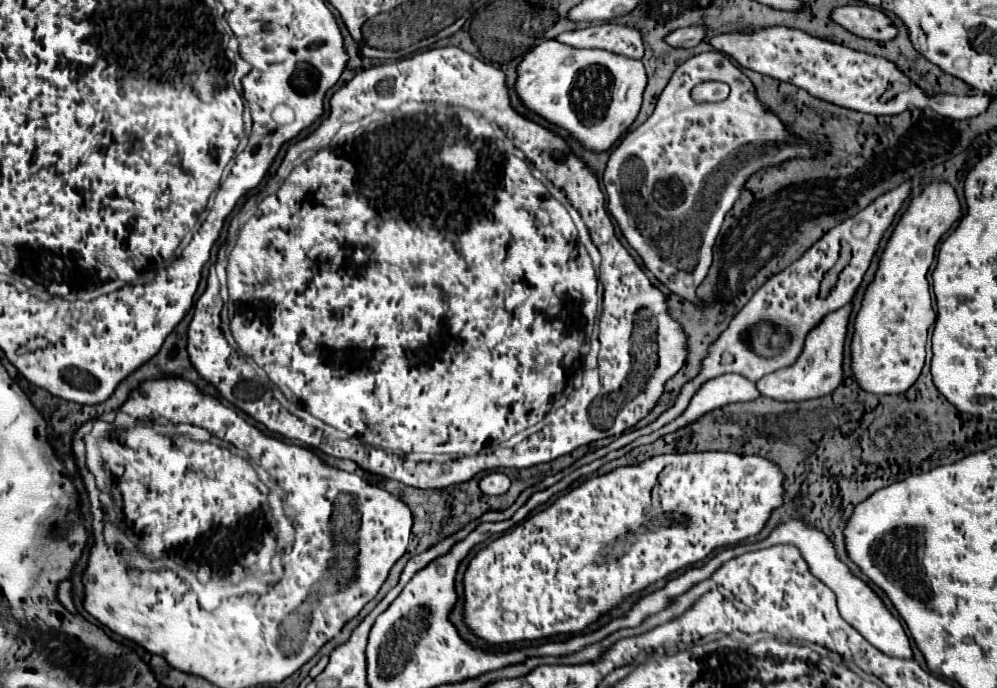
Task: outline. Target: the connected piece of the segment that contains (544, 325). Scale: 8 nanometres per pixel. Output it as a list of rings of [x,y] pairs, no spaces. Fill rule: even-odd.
[[[443,46],[443,48],[431,48],[431,49],[426,49],[426,50],[424,50],[424,51],[421,51],[421,52],[417,52],[417,53],[415,53],[415,54],[414,54],[414,55],[412,55],[412,56],[409,56],[409,57],[405,57],[405,58],[403,58],[403,59],[400,59],[400,60],[399,60],[399,61],[393,61],[393,62],[390,62],[390,61],[386,61],[386,62],[383,62],[383,63],[382,63],[382,64],[379,64],[379,65],[377,65],[377,66],[373,66],[373,68],[369,68],[369,70],[365,70],[365,72],[359,72],[359,76],[355,76],[355,78],[353,78],[353,80],[351,80],[351,82],[347,82],[347,84],[345,84],[345,86],[343,86],[343,88],[339,88],[339,90],[337,90],[337,92],[335,92],[335,94],[333,94],[333,98],[331,98],[331,114],[329,114],[329,118],[327,118],[327,120],[325,120],[325,122],[323,122],[323,124],[321,124],[321,126],[319,126],[319,128],[317,128],[317,130],[315,130],[315,132],[312,132],[312,133],[310,133],[310,134],[309,134],[309,135],[308,135],[308,136],[307,136],[307,137],[306,137],[306,138],[304,138],[304,139],[303,139],[303,140],[300,140],[300,141],[297,141],[297,142],[296,142],[296,143],[294,143],[294,144],[291,144],[291,145],[290,145],[290,146],[289,146],[289,148],[288,148],[288,150],[287,150],[287,152],[286,152],[286,155],[285,155],[285,157],[284,157],[284,159],[283,159],[283,161],[282,161],[282,163],[281,163],[281,165],[280,165],[280,167],[279,167],[279,168],[278,168],[278,170],[277,170],[277,172],[276,172],[276,174],[275,174],[275,175],[274,175],[274,176],[273,176],[273,177],[271,177],[271,178],[270,178],[270,179],[269,179],[269,181],[268,181],[268,182],[267,182],[267,188],[268,188],[268,189],[271,189],[271,190],[275,190],[275,189],[277,189],[277,192],[275,192],[275,194],[271,194],[271,196],[267,196],[267,198],[265,198],[265,200],[263,200],[263,202],[261,202],[261,204],[259,204],[259,208],[257,208],[257,212],[255,212],[255,216],[253,216],[253,218],[249,218],[249,220],[247,220],[247,224],[245,224],[245,226],[243,226],[243,228],[241,228],[241,232],[239,232],[239,238],[237,238],[237,244],[235,244],[235,248],[233,248],[233,250],[231,250],[231,254],[229,254],[229,266],[227,266],[227,284],[229,284],[229,302],[231,302],[231,306],[233,306],[233,314],[231,314],[231,330],[233,330],[233,335],[232,335],[232,333],[231,333],[231,330],[230,330],[230,328],[229,328],[229,327],[228,327],[228,325],[229,325],[229,324],[228,324],[228,323],[229,323],[229,322],[228,322],[228,320],[226,320],[226,319],[227,319],[227,318],[226,318],[226,317],[227,317],[227,316],[228,316],[228,315],[227,315],[227,311],[228,311],[228,307],[227,307],[227,305],[226,305],[226,304],[227,304],[227,303],[228,303],[228,289],[227,289],[227,288],[226,288],[226,287],[227,287],[227,286],[222,286],[222,288],[221,288],[221,284],[219,284],[219,278],[217,278],[217,272],[215,272],[215,268],[211,268],[211,270],[209,270],[209,280],[207,280],[207,287],[206,287],[206,288],[207,288],[207,290],[205,290],[205,292],[203,292],[203,294],[201,294],[201,296],[199,296],[199,300],[197,300],[197,302],[195,302],[195,312],[193,312],[193,322],[191,322],[191,324],[189,324],[189,332],[187,332],[187,338],[189,338],[189,344],[187,344],[187,350],[189,350],[189,358],[191,358],[191,362],[193,362],[193,366],[195,366],[195,368],[197,368],[197,372],[199,372],[199,374],[201,374],[201,376],[203,376],[203,378],[205,378],[205,380],[207,380],[207,382],[211,382],[211,384],[213,384],[213,386],[215,386],[215,388],[217,388],[217,390],[219,390],[219,394],[221,394],[221,396],[223,396],[223,398],[225,398],[225,400],[227,400],[227,402],[231,402],[231,404],[235,404],[235,406],[237,406],[237,408],[241,408],[241,410],[243,410],[243,412],[247,412],[247,414],[249,414],[249,416],[253,416],[253,418],[255,418],[255,420],[257,420],[257,422],[261,422],[261,424],[265,424],[265,426],[267,426],[267,428],[269,428],[269,430],[271,430],[271,432],[279,432],[279,434],[283,434],[283,436],[287,436],[287,438],[291,438],[291,436],[297,436],[297,438],[295,438],[295,440],[299,440],[299,442],[301,442],[301,444],[305,444],[305,446],[313,446],[313,448],[319,448],[319,450],[323,450],[323,452],[327,452],[327,454],[333,454],[333,456],[339,456],[339,458],[349,458],[349,460],[353,460],[353,462],[357,462],[357,464],[359,464],[359,466],[361,466],[361,468],[365,468],[365,470],[369,470],[369,472],[379,472],[379,474],[385,474],[385,476],[389,476],[389,478],[395,478],[395,480],[399,480],[399,482],[403,482],[403,484],[407,484],[407,486],[415,486],[415,488],[423,488],[423,490],[425,490],[425,488],[445,488],[445,486],[451,486],[451,482],[461,482],[461,480],[469,480],[469,478],[471,478],[471,476],[475,476],[475,474],[479,474],[479,472],[482,472],[482,471],[488,471],[488,470],[491,470],[491,469],[496,469],[496,468],[499,468],[499,467],[505,467],[505,468],[517,468],[517,469],[522,469],[522,468],[529,468],[529,466],[535,466],[535,464],[541,464],[541,462],[551,462],[551,460],[555,460],[555,458],[557,458],[557,456],[561,456],[561,454],[569,454],[569,452],[573,452],[573,450],[575,450],[575,448],[579,448],[579,446],[585,446],[585,444],[589,444],[589,442],[595,442],[595,440],[601,440],[601,438],[607,438],[607,436],[619,436],[619,434],[623,434],[623,432],[625,432],[625,430],[629,430],[629,429],[631,429],[631,428],[633,428],[633,427],[634,427],[634,426],[635,426],[635,425],[636,425],[636,424],[637,424],[637,422],[639,422],[639,420],[641,420],[641,418],[645,418],[645,416],[647,416],[647,414],[649,414],[649,410],[651,410],[651,408],[653,408],[653,406],[655,406],[655,404],[657,404],[657,400],[659,400],[659,396],[661,396],[661,394],[663,394],[663,384],[665,384],[665,382],[667,382],[667,380],[669,380],[669,378],[671,378],[671,376],[673,376],[673,374],[675,374],[675,372],[679,372],[679,368],[681,368],[681,366],[683,366],[683,362],[685,362],[685,356],[687,356],[687,350],[685,350],[685,336],[683,336],[683,330],[681,330],[681,326],[679,326],[679,324],[677,324],[677,322],[675,322],[675,320],[673,320],[673,318],[671,318],[671,316],[669,316],[669,314],[667,314],[667,304],[665,304],[665,298],[663,298],[663,294],[661,294],[661,292],[659,292],[659,290],[657,290],[657,288],[655,288],[655,286],[651,286],[651,280],[649,280],[649,278],[647,278],[647,276],[645,276],[645,272],[643,272],[643,270],[641,270],[641,268],[639,268],[639,266],[637,266],[637,262],[635,262],[635,260],[633,260],[633,258],[631,258],[631,254],[629,254],[629,252],[627,252],[627,250],[625,250],[625,248],[623,248],[623,244],[621,244],[621,242],[619,242],[619,240],[617,240],[617,238],[615,238],[615,234],[613,234],[613,224],[611,224],[611,218],[609,218],[609,214],[607,214],[607,210],[605,210],[605,198],[603,198],[603,194],[601,194],[601,190],[599,190],[599,182],[597,182],[597,178],[595,178],[595,174],[593,174],[593,172],[591,172],[591,170],[589,170],[589,168],[587,168],[587,166],[585,166],[585,164],[583,164],[583,162],[581,162],[581,160],[577,160],[577,158],[575,158],[575,156],[573,156],[573,154],[571,154],[571,152],[569,152],[569,146],[567,146],[567,142],[565,142],[565,140],[563,140],[563,138],[559,138],[559,136],[557,136],[557,134],[553,134],[553,132],[551,132],[551,130],[547,130],[547,128],[543,128],[543,126],[539,126],[539,124],[535,124],[535,122],[531,122],[531,120],[527,120],[527,118],[523,118],[523,116],[519,116],[519,114],[517,114],[517,112],[515,112],[515,110],[513,110],[513,108],[511,108],[511,104],[509,104],[509,94],[507,94],[507,88],[505,88],[505,76],[503,76],[503,72],[501,72],[501,70],[497,70],[497,68],[493,68],[493,66],[489,66],[489,64],[485,64],[485,62],[481,62],[481,60],[477,60],[477,58],[475,58],[475,56],[471,56],[471,54],[467,54],[467,52],[463,52],[463,50],[459,50],[459,48],[455,48],[455,46]],[[476,116],[479,116],[479,117],[480,117],[480,118],[481,118],[481,121],[482,121],[482,123],[483,123],[483,129],[481,129],[481,126],[479,126],[479,124],[477,124],[477,122],[479,122],[479,120],[475,120],[475,117],[476,117]],[[361,118],[365,118],[365,120],[363,120],[363,122],[361,122],[361,124],[359,124],[359,126],[357,126],[357,128],[355,128],[355,130],[353,130],[353,132],[339,132],[339,134],[337,134],[337,130],[335,130],[335,128],[339,128],[339,126],[341,126],[341,124],[347,124],[347,122],[355,122],[355,120],[361,120]],[[493,124],[496,124],[496,125],[497,125],[497,127],[499,127],[499,128],[501,128],[501,130],[503,130],[503,132],[505,132],[505,136],[507,136],[507,138],[509,138],[509,140],[511,140],[511,142],[513,142],[513,146],[515,146],[515,148],[519,148],[519,149],[516,149],[516,150],[515,150],[515,151],[516,151],[516,152],[515,152],[515,155],[516,155],[516,156],[517,156],[517,157],[519,157],[519,158],[520,158],[520,159],[523,159],[523,160],[526,160],[526,158],[527,158],[527,160],[529,160],[529,162],[531,162],[531,164],[533,164],[533,166],[535,166],[535,168],[537,168],[537,170],[539,170],[539,172],[541,172],[541,174],[543,174],[543,176],[547,176],[547,178],[549,178],[549,180],[551,180],[551,182],[555,182],[555,185],[554,185],[554,184],[552,184],[552,183],[551,183],[551,185],[550,185],[550,188],[548,188],[548,193],[547,193],[547,192],[545,192],[545,186],[543,186],[543,184],[541,184],[541,182],[539,182],[539,180],[535,180],[535,178],[533,178],[533,176],[531,176],[531,172],[529,172],[529,166],[527,166],[527,164],[523,164],[523,160],[519,160],[519,158],[515,158],[515,156],[513,156],[513,154],[509,154],[509,152],[501,152],[501,150],[499,150],[499,148],[497,148],[497,144],[495,144],[495,142],[493,142],[493,140],[491,140],[491,138],[489,138],[489,130],[488,130],[488,126],[489,126],[489,125],[490,125],[490,127],[492,127],[492,129],[494,129],[494,126],[493,126]],[[310,142],[319,142],[319,147],[310,147]],[[295,150],[296,150],[296,151],[298,151],[298,153],[300,153],[300,151],[301,151],[301,152],[302,152],[302,153],[303,153],[303,152],[305,152],[305,151],[308,151],[308,150],[311,150],[311,151],[313,151],[313,150],[314,150],[314,151],[316,151],[316,150],[317,150],[317,152],[315,152],[315,154],[313,154],[313,156],[311,156],[311,158],[309,158],[309,160],[307,160],[307,162],[303,162],[303,163],[302,163],[302,164],[299,164],[299,166],[296,166],[296,164],[297,164],[297,163],[296,163],[296,162],[294,162],[294,161],[298,161],[298,154],[297,154],[297,155],[296,155],[296,156],[295,156],[295,160],[294,160],[294,151],[295,151]],[[423,174],[451,174],[451,176],[453,176],[453,178],[459,178],[459,182],[443,182],[443,178],[423,178]],[[581,245],[583,245],[583,246],[585,246],[585,247],[586,247],[586,249],[587,249],[587,252],[588,252],[588,253],[589,253],[589,255],[590,255],[590,257],[591,257],[591,258],[592,258],[592,260],[593,260],[593,264],[594,264],[594,265],[593,265],[593,266],[594,266],[594,267],[595,267],[595,269],[596,269],[596,270],[599,270],[599,282],[601,282],[601,284],[603,284],[603,286],[598,286],[598,287],[599,287],[599,290],[603,290],[603,308],[601,308],[601,316],[599,316],[599,342],[601,342],[601,350],[599,350],[599,360],[597,360],[597,368],[595,368],[595,372],[593,372],[593,374],[585,374],[585,376],[583,376],[583,386],[581,386],[581,388],[575,388],[575,390],[573,390],[573,394],[569,394],[569,396],[567,396],[567,402],[565,402],[565,404],[563,404],[563,408],[561,408],[561,410],[559,410],[559,412],[557,412],[557,413],[556,413],[556,412],[551,412],[551,413],[550,413],[550,414],[547,414],[547,412],[549,412],[549,410],[551,410],[551,406],[549,406],[549,402],[551,402],[551,398],[553,398],[553,396],[555,396],[555,394],[561,394],[561,392],[563,392],[563,390],[565,390],[565,386],[567,386],[567,370],[569,370],[569,368],[571,368],[571,366],[573,366],[573,364],[575,364],[575,360],[579,360],[579,358],[581,358],[581,356],[585,356],[585,354],[587,354],[587,350],[589,350],[589,336],[587,336],[587,330],[589,330],[589,324],[593,324],[593,320],[595,320],[595,314],[597,314],[597,276],[595,276],[595,270],[593,270],[593,266],[591,266],[591,260],[589,260],[589,256],[587,256],[587,252],[585,252],[585,248],[583,248],[583,246],[581,246]],[[227,342],[228,342],[228,343],[229,343],[229,344],[230,344],[230,345],[231,345],[231,346],[232,346],[232,347],[233,347],[233,348],[234,348],[234,349],[237,349],[237,345],[236,345],[236,343],[235,343],[235,342],[237,342],[237,344],[239,344],[239,348],[241,348],[241,352],[243,352],[243,354],[245,354],[245,356],[251,356],[251,358],[253,358],[253,360],[255,360],[255,362],[257,362],[257,364],[259,364],[259,366],[261,366],[261,368],[263,368],[263,370],[265,370],[265,372],[267,372],[267,374],[269,374],[269,378],[271,378],[271,382],[273,382],[273,384],[277,384],[277,386],[279,386],[279,388],[281,388],[281,390],[283,390],[283,392],[285,392],[285,396],[287,396],[287,398],[289,398],[289,400],[295,400],[295,402],[294,402],[294,403],[295,403],[295,404],[296,404],[296,407],[297,407],[297,409],[299,409],[299,410],[298,410],[298,411],[297,411],[297,413],[294,413],[294,414],[289,414],[289,410],[287,410],[287,408],[283,408],[283,406],[281,406],[281,404],[279,404],[279,402],[277,402],[277,400],[275,400],[275,396],[273,396],[273,394],[271,394],[271,386],[269,386],[269,382],[267,382],[267,380],[265,380],[265,378],[263,378],[263,376],[261,376],[261,374],[259,374],[259,372],[257,372],[257,370],[255,370],[255,368],[253,368],[253,366],[249,366],[249,364],[245,364],[245,360],[243,360],[243,358],[241,358],[241,356],[239,356],[239,354],[237,354],[237,352],[235,352],[235,350],[233,350],[233,348],[231,348],[231,346],[229,346],[229,344],[227,344]],[[310,417],[315,417],[315,418],[319,418],[319,423],[315,423],[315,424],[313,424],[313,422],[312,422],[312,423],[311,423],[311,422],[310,422]],[[521,430],[525,430],[525,439],[524,439],[524,440],[523,440],[523,441],[521,441],[521,442],[520,442],[520,443],[518,443],[518,444],[517,444],[517,445],[515,445],[515,446],[513,446],[513,447],[505,447],[505,446],[503,446],[503,445],[502,445],[502,443],[501,443],[501,442],[505,442],[505,440],[509,440],[509,438],[511,438],[511,436],[513,436],[513,434],[517,434],[517,432],[521,432]],[[409,452],[412,452],[412,453],[411,453],[411,454],[410,454],[410,459],[411,459],[411,462],[407,462],[407,458],[397,458],[397,456],[401,456],[401,454],[409,454]],[[419,452],[427,452],[427,454],[453,454],[453,456],[463,456],[463,454],[477,454],[477,456],[463,456],[463,458],[447,458],[447,462],[423,462],[423,460],[422,460],[422,459],[423,459],[423,457],[424,457],[424,456],[425,456],[425,455],[426,455],[426,454],[423,454],[423,453],[419,453]]]

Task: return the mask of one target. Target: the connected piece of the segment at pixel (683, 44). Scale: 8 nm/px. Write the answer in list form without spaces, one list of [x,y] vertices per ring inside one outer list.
[[[691,26],[691,28],[679,28],[667,34],[665,42],[673,48],[693,48],[703,40],[703,36],[705,36],[703,26]]]

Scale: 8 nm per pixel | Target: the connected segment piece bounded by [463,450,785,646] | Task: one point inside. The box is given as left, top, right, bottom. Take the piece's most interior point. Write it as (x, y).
(559, 570)

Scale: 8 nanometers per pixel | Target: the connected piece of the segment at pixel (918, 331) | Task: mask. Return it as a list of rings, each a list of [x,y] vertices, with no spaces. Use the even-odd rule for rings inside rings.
[[[937,180],[925,184],[917,196],[911,198],[907,210],[899,218],[895,230],[891,232],[885,250],[879,258],[879,268],[875,278],[867,286],[863,294],[861,308],[855,316],[855,330],[851,338],[851,370],[859,388],[871,394],[903,394],[907,392],[915,380],[919,378],[925,364],[925,344],[927,344],[927,328],[935,322],[935,312],[931,308],[931,294],[927,282],[927,270],[935,256],[935,246],[939,238],[961,218],[959,198],[949,182]]]

